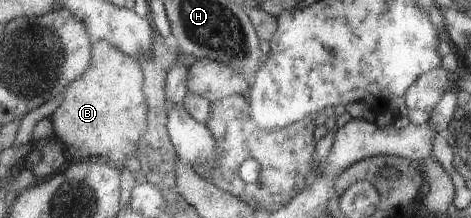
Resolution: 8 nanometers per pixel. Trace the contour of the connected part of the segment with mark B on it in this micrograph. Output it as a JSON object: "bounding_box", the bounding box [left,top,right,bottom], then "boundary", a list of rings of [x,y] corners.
{"bounding_box":[52,40,149,168],"boundary":[[[96,40],[91,45],[91,65],[61,95],[61,104],[52,115],[56,139],[68,151],[72,160],[108,159],[120,168],[128,157],[138,159],[139,144],[149,126],[149,105],[145,98],[145,75],[138,59],[126,55],[106,40]]]}

